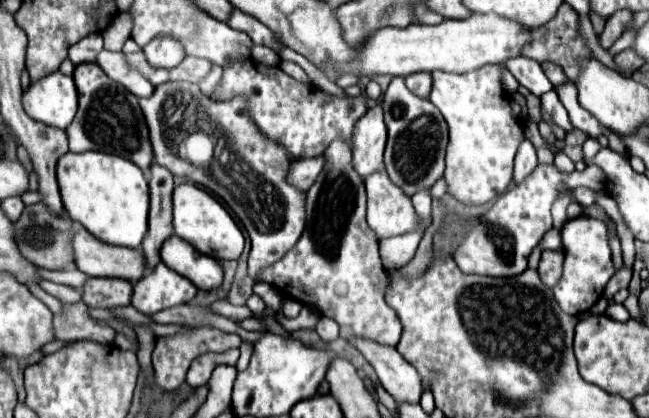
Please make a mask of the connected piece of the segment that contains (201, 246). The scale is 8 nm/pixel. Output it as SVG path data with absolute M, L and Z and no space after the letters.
M182 183L174 189L174 233L216 261L238 259L244 249L244 235L230 213L208 191L192 183Z

